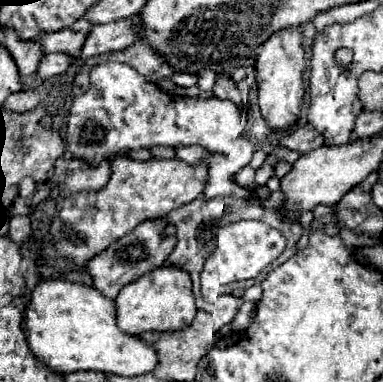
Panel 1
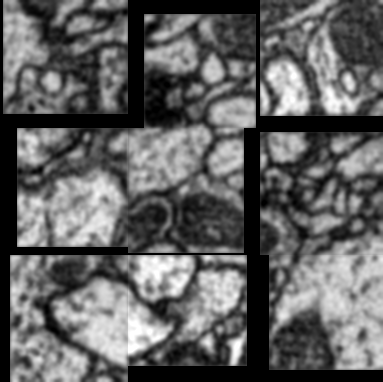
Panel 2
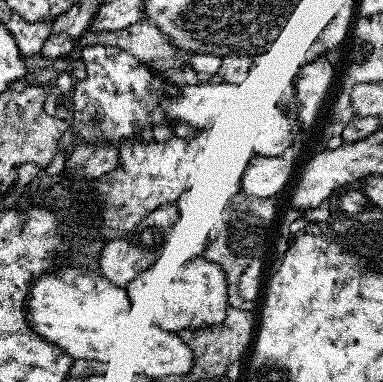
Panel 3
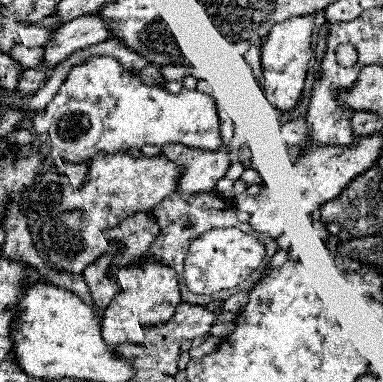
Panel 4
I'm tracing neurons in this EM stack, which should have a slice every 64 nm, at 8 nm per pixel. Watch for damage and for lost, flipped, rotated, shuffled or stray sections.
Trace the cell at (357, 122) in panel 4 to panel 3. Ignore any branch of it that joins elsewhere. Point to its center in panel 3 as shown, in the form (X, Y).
(361, 128)

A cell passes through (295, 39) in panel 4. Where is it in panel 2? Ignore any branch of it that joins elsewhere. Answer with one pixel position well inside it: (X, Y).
(289, 141)

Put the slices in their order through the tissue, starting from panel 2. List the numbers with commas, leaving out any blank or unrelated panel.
2, 3, 1, 4

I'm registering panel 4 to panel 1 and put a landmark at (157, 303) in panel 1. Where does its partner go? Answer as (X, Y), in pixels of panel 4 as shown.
(139, 294)

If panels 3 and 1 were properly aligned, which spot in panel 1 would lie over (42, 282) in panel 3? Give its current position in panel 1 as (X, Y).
(42, 296)

